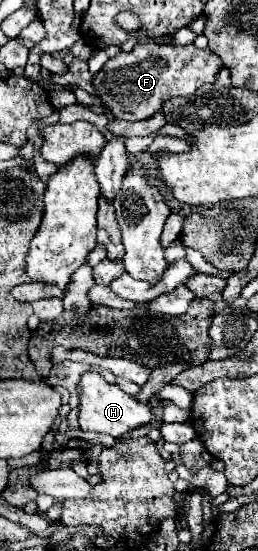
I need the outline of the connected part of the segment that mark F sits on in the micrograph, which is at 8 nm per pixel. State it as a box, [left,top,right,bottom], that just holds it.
[93,42,223,120]

